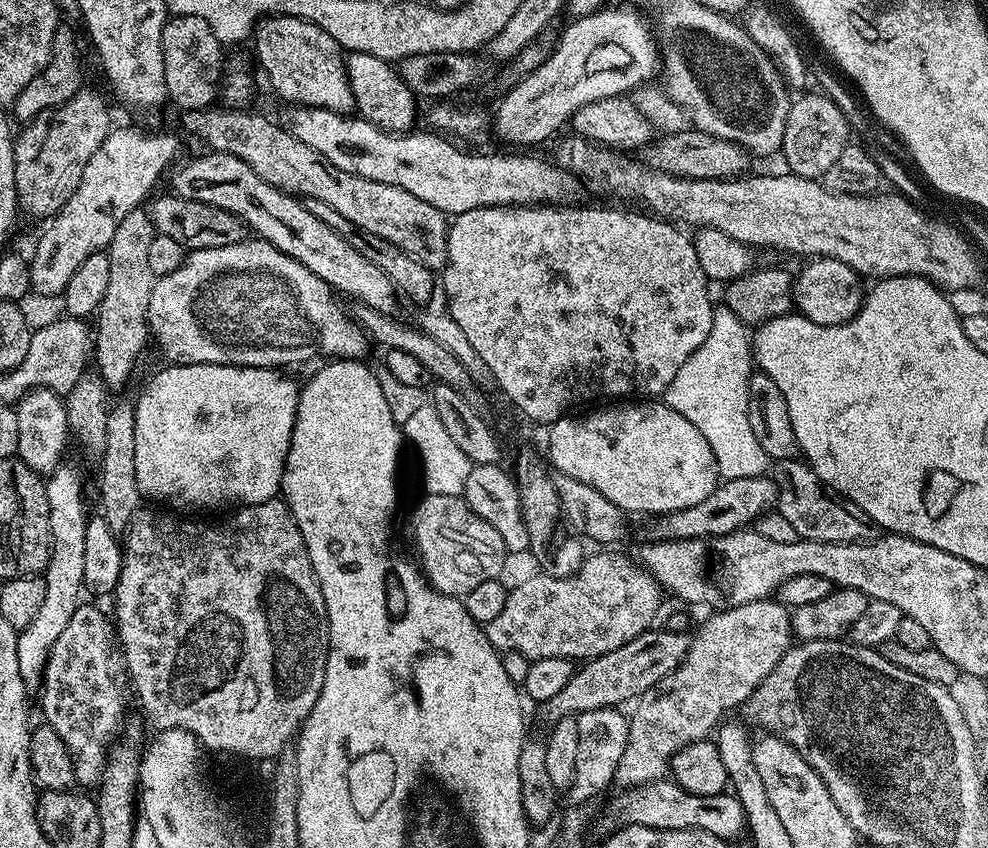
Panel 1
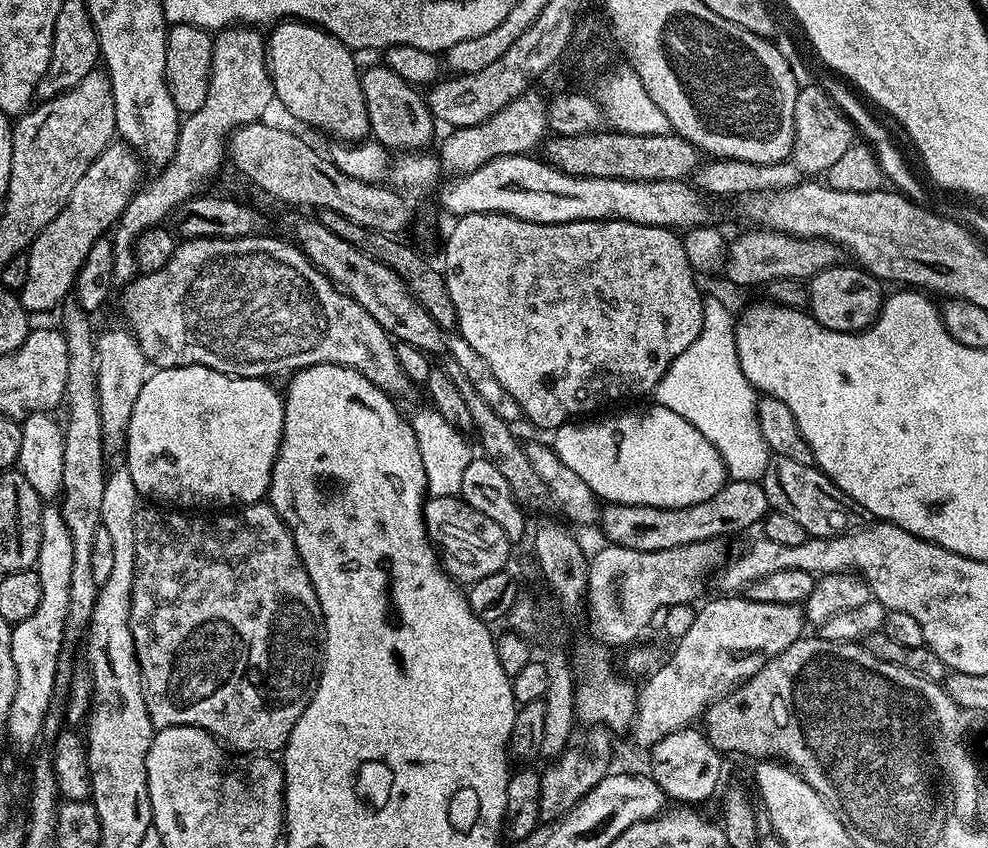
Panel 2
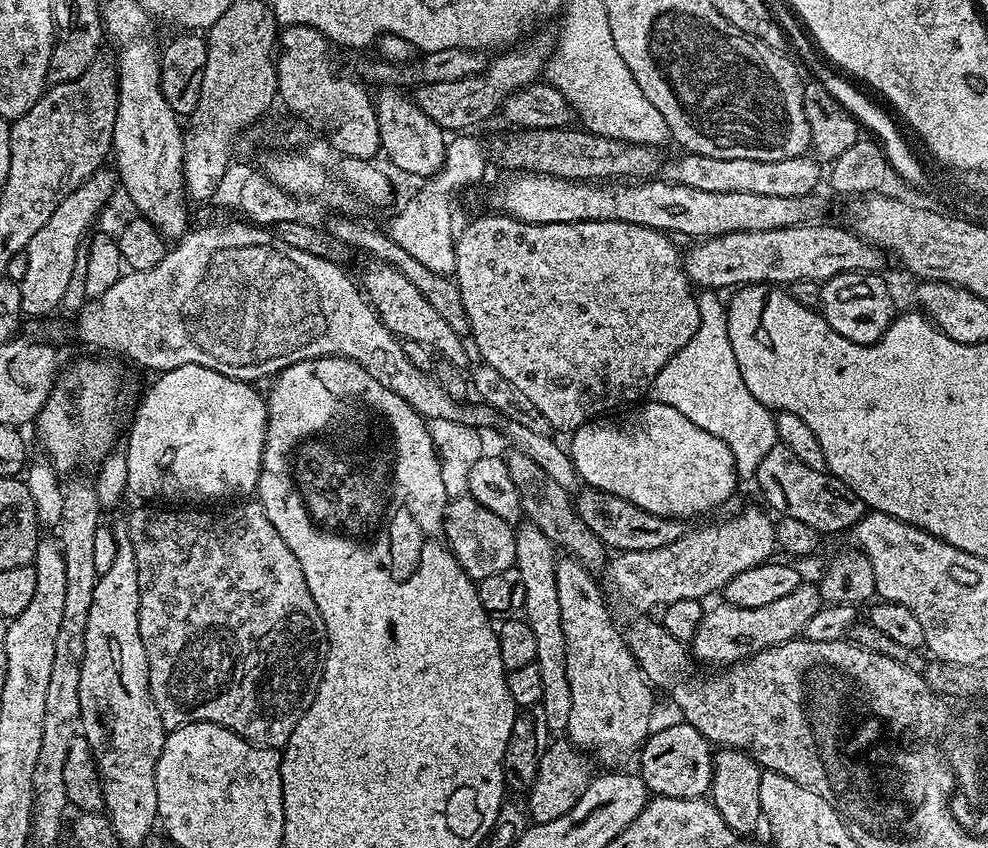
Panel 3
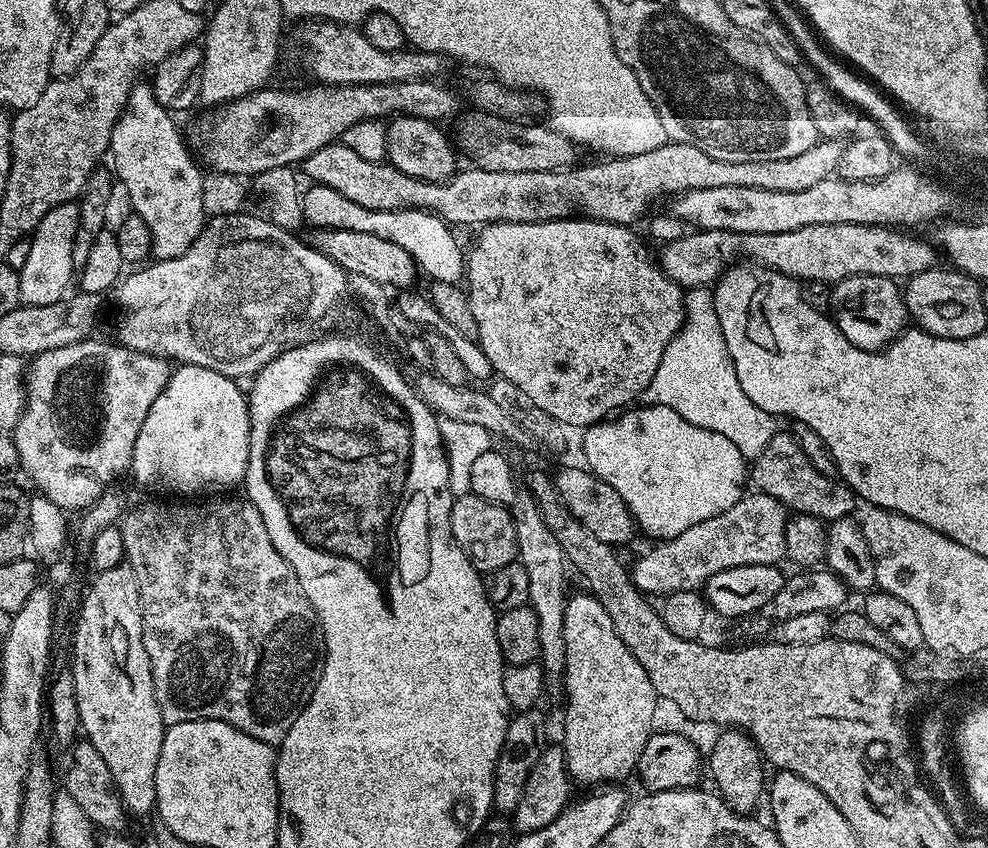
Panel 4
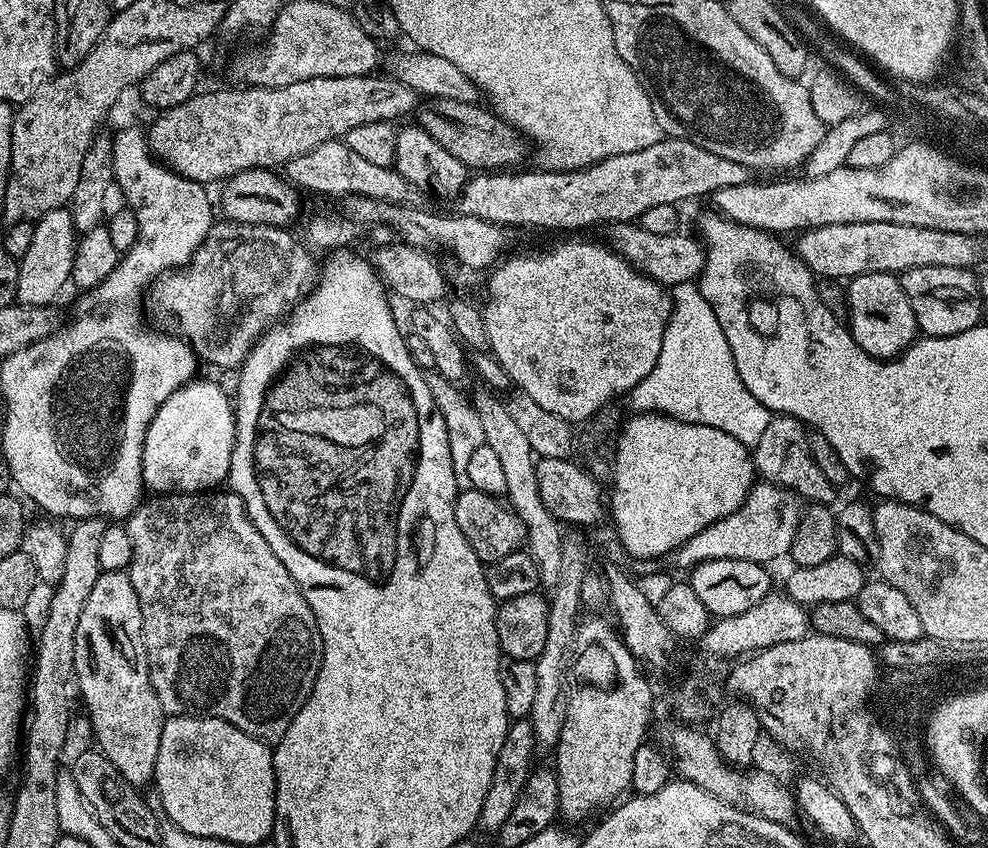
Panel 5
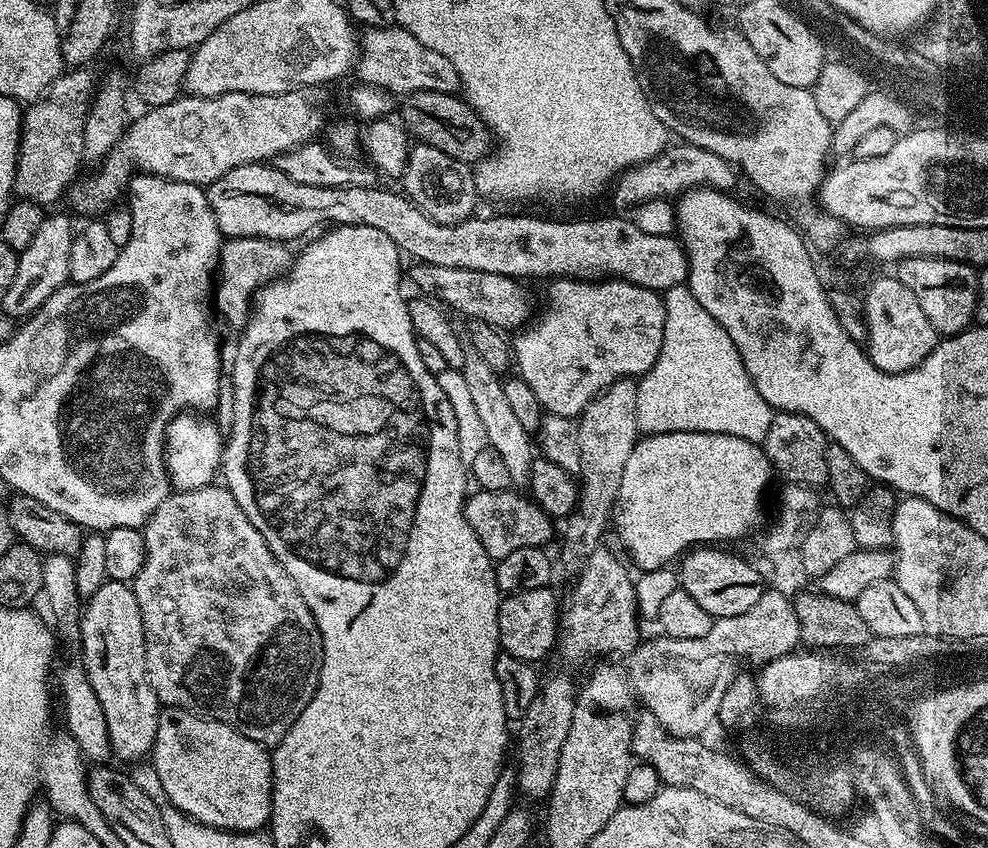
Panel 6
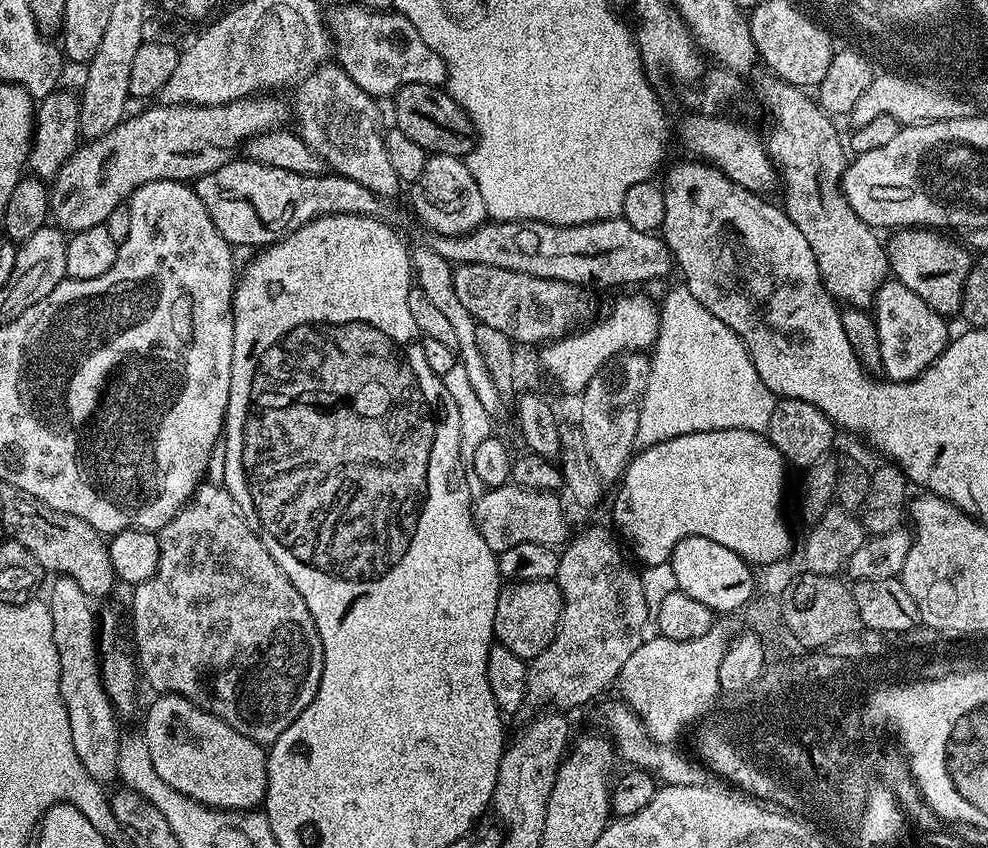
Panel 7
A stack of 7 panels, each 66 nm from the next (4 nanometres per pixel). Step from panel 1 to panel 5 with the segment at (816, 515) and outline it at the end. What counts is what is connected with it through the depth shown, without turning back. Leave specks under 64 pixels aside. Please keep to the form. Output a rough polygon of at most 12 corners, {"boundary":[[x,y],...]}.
{"boundary":[[773,415],[751,453],[761,481],[828,506],[838,488],[802,421]]}

